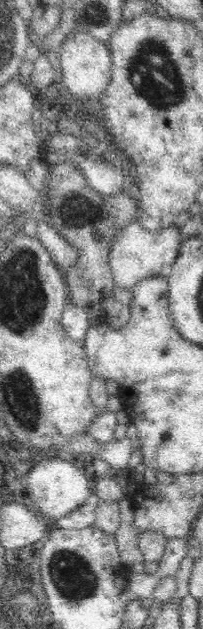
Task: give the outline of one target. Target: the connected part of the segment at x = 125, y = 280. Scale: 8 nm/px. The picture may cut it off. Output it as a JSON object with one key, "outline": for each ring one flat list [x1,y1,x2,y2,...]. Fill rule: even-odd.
{"outline":[[137,216,122,227,108,245,108,265,112,272,115,289,131,289,142,279,159,275,160,271,170,267,179,252,181,224,151,232,142,227]]}

